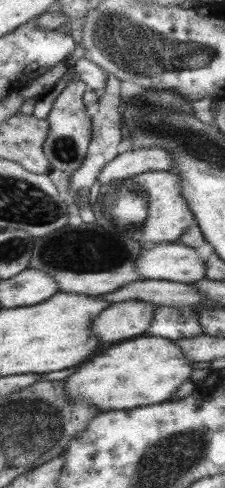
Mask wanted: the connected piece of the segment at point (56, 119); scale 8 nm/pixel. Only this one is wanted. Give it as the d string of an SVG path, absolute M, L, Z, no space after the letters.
M84 80L71 81L65 90L59 95L53 104L53 108L48 116L48 120L52 123L52 130L44 151L48 155L54 168L68 172L68 174L76 174L90 152L90 146L95 138L95 122L91 115L91 110L86 104L85 94L88 90L88 83Z

